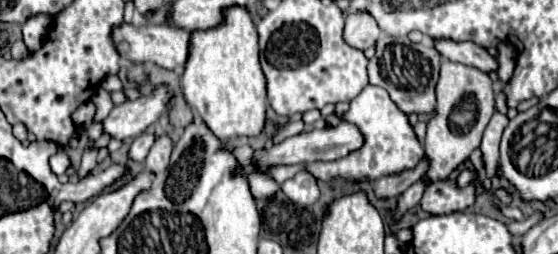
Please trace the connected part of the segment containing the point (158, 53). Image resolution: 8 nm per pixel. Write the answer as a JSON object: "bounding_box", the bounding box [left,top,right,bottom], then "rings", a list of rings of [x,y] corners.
{"bounding_box":[112,23,190,69],"rings":[[[122,23],[112,29],[112,41],[120,57],[126,59],[128,63],[154,63],[164,69],[174,69],[176,65],[184,65],[188,57],[190,33],[170,25],[138,25],[136,27],[132,23]]]}

